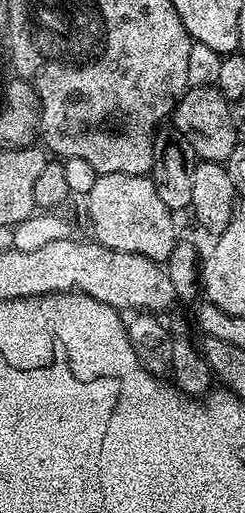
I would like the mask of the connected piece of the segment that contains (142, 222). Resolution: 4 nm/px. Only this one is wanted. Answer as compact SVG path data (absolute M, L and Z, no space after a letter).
M106 173L97 175L94 189L86 197L88 203L88 219L92 222L95 242L108 246L122 253L141 254L152 258L156 263L163 264L172 256L172 250L178 246L176 239L176 223L174 213L158 197L158 189L154 189L154 181L148 175L134 173Z

